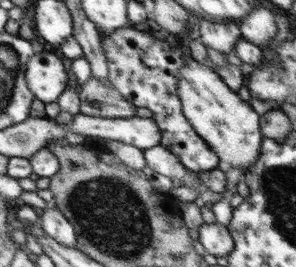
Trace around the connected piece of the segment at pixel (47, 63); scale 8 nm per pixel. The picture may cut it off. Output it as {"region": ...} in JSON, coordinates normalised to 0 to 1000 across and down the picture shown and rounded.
{"region":[[[132,191],[118,202],[91,240],[88,300],[105,341],[152,386],[186,386],[196,367],[216,352],[226,318],[233,318],[233,296],[243,296],[247,281],[226,270],[213,228],[193,213],[179,195]]]}

